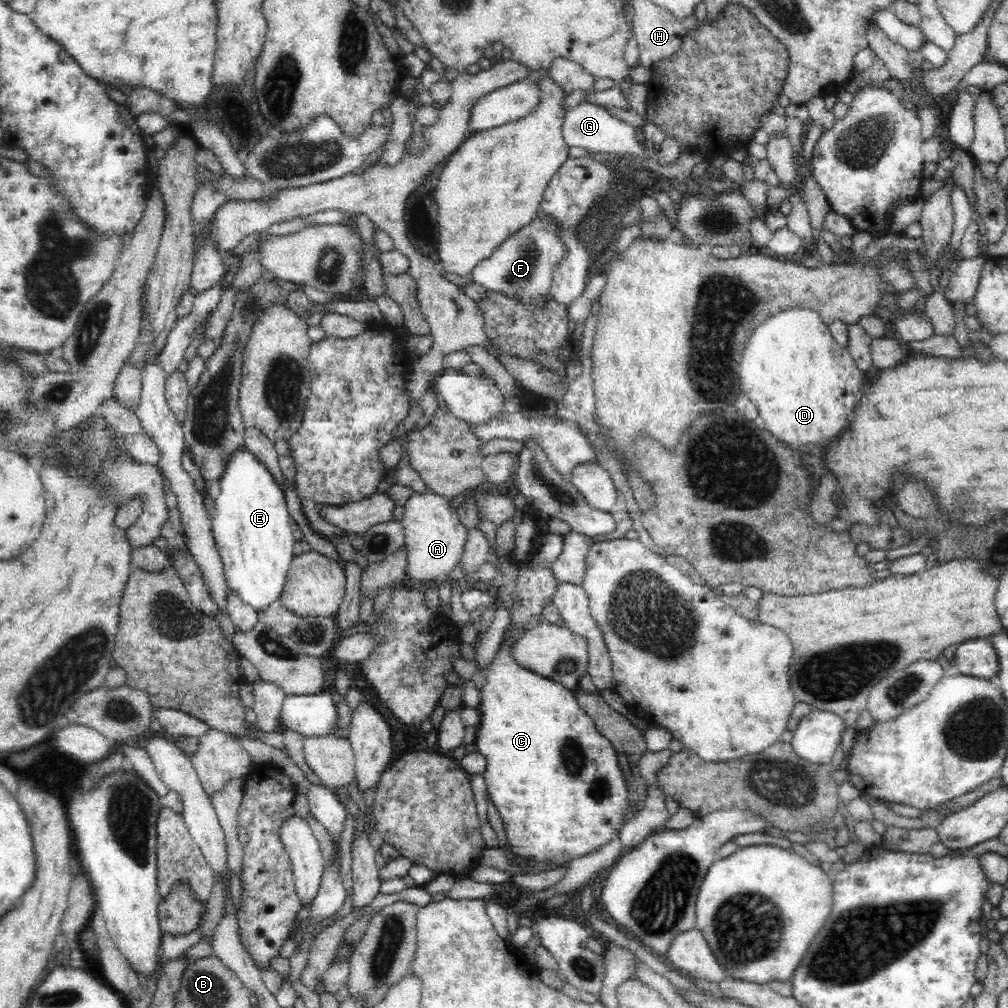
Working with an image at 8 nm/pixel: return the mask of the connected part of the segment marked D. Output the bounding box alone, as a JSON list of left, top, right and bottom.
[738,307,866,446]

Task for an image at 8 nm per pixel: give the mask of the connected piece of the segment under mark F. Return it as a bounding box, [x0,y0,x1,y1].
[471,222,567,313]

